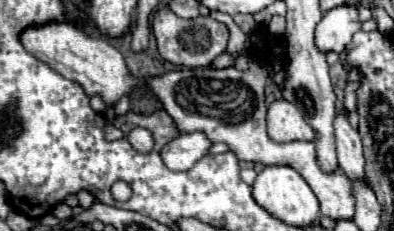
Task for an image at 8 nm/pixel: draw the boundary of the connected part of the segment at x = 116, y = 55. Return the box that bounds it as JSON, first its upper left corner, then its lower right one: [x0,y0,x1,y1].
[20,23,136,105]

